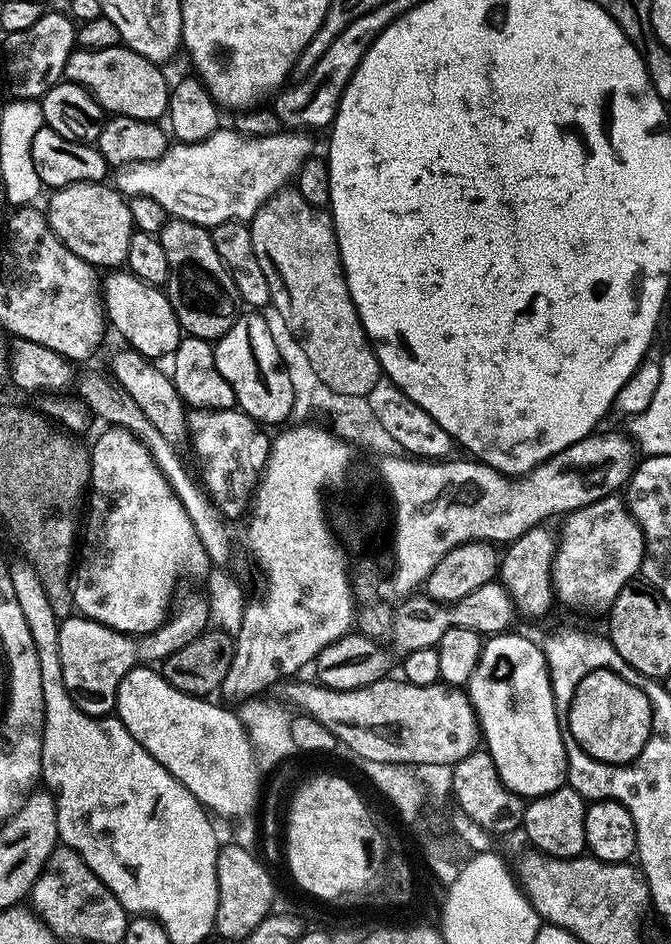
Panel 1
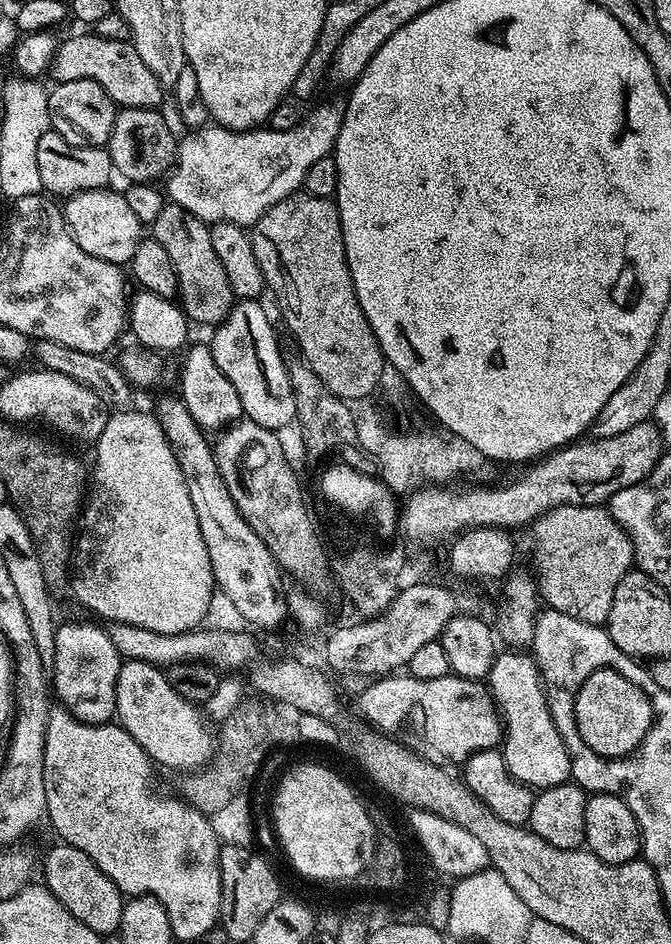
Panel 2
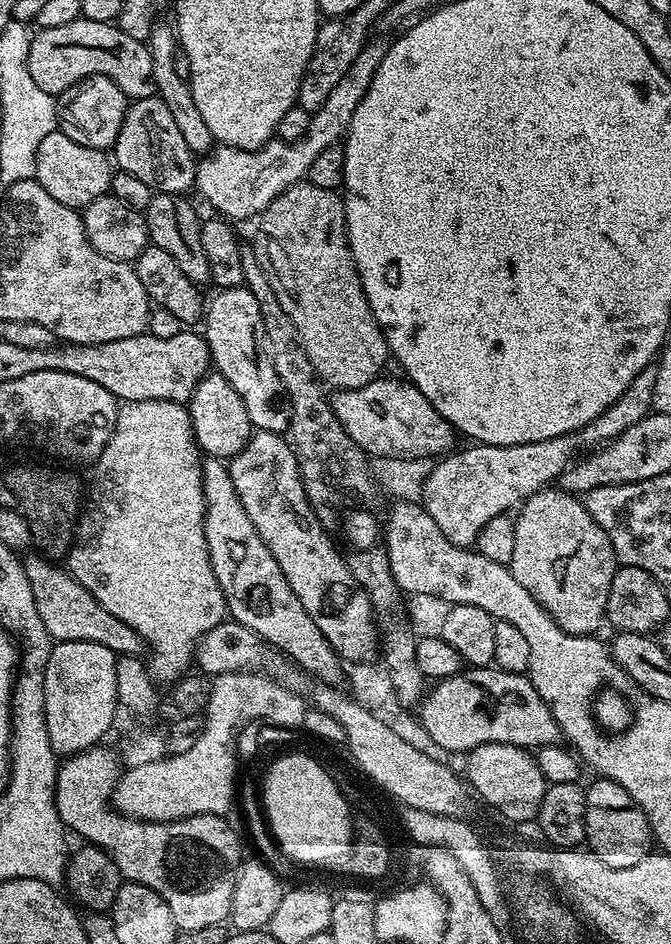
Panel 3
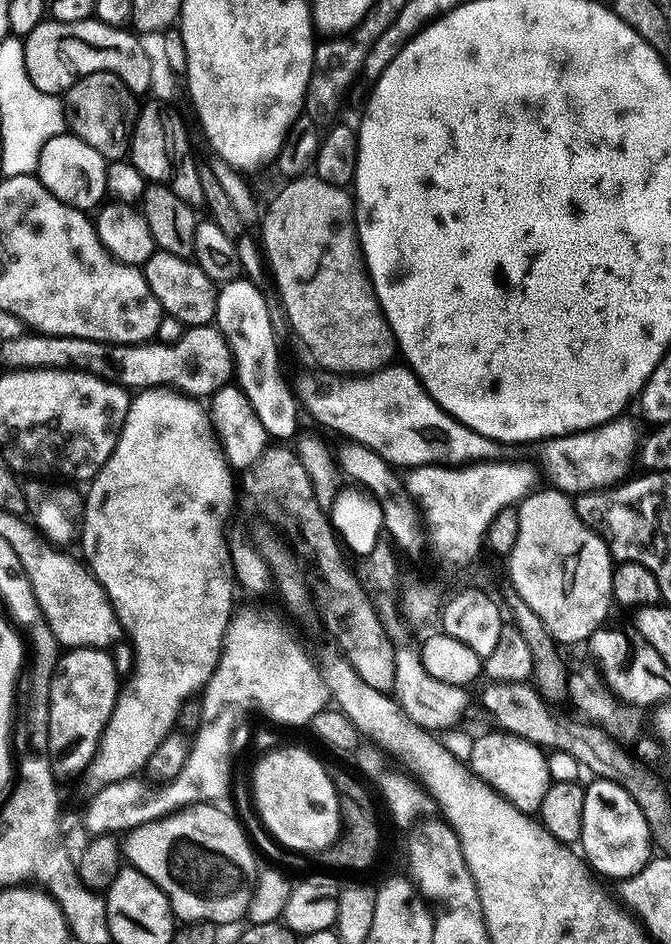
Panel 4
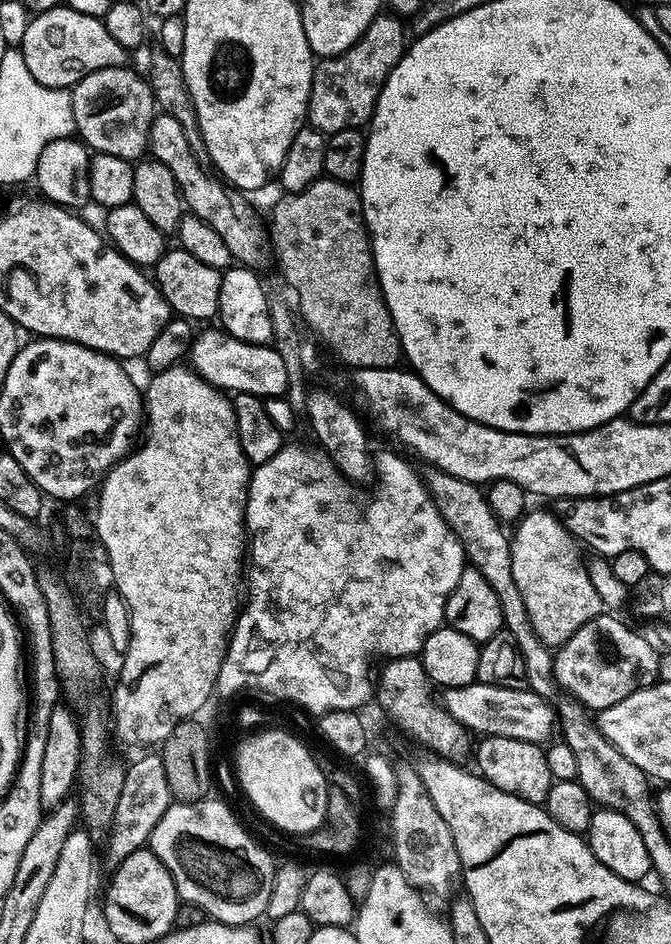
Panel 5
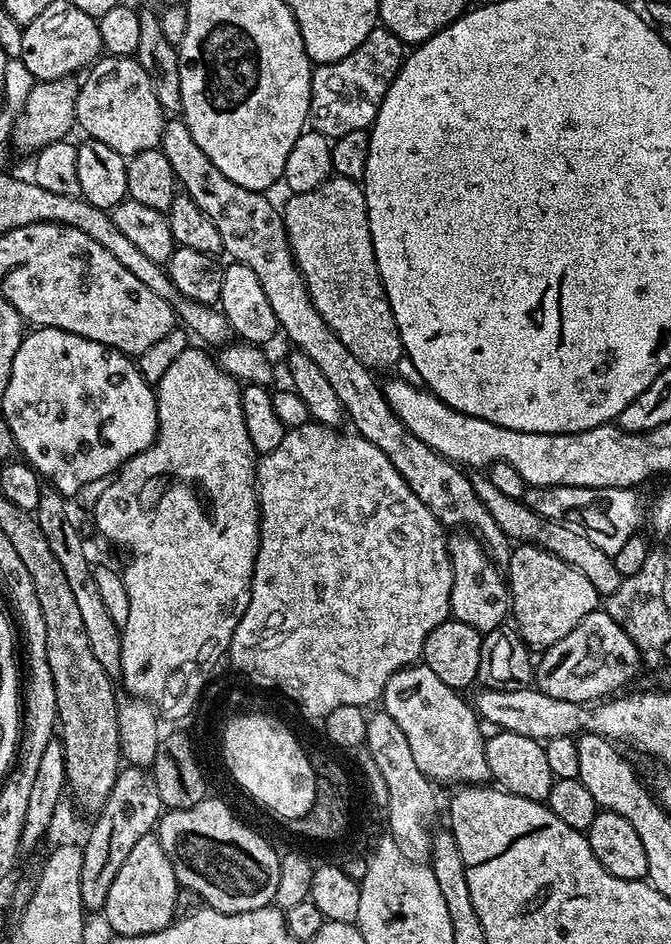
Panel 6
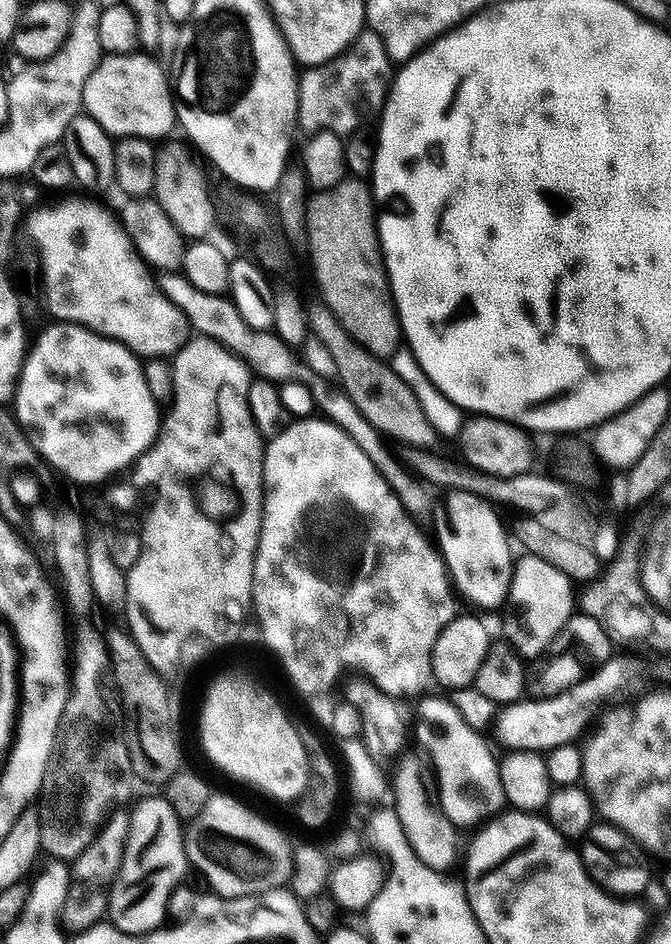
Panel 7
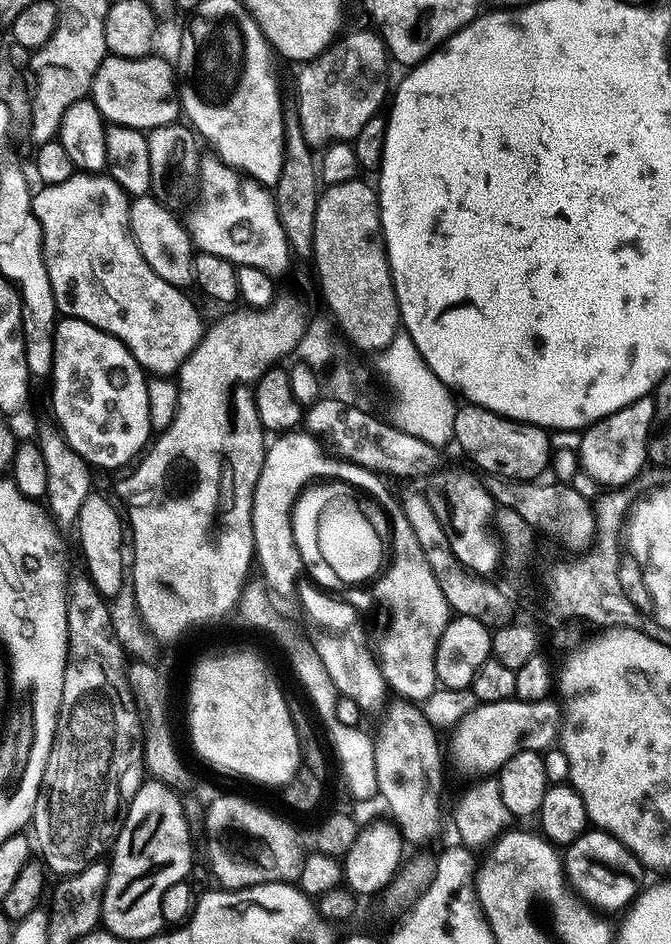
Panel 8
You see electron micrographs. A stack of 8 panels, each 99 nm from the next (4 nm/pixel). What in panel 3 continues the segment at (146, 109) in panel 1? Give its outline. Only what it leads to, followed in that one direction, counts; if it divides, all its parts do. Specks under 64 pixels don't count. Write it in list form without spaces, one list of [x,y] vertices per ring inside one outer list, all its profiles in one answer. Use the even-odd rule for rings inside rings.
[[[81,18],[68,23],[67,26],[39,29],[30,42],[28,69],[30,78],[34,78],[36,85],[46,90],[54,98],[59,97],[61,92],[65,92],[70,86],[74,86],[87,76],[110,78],[116,83],[118,90],[122,90],[122,94],[128,96],[129,101],[141,100],[156,92],[154,64],[151,60],[149,45],[138,38],[130,38],[130,34],[117,28],[115,23],[90,22]]]

